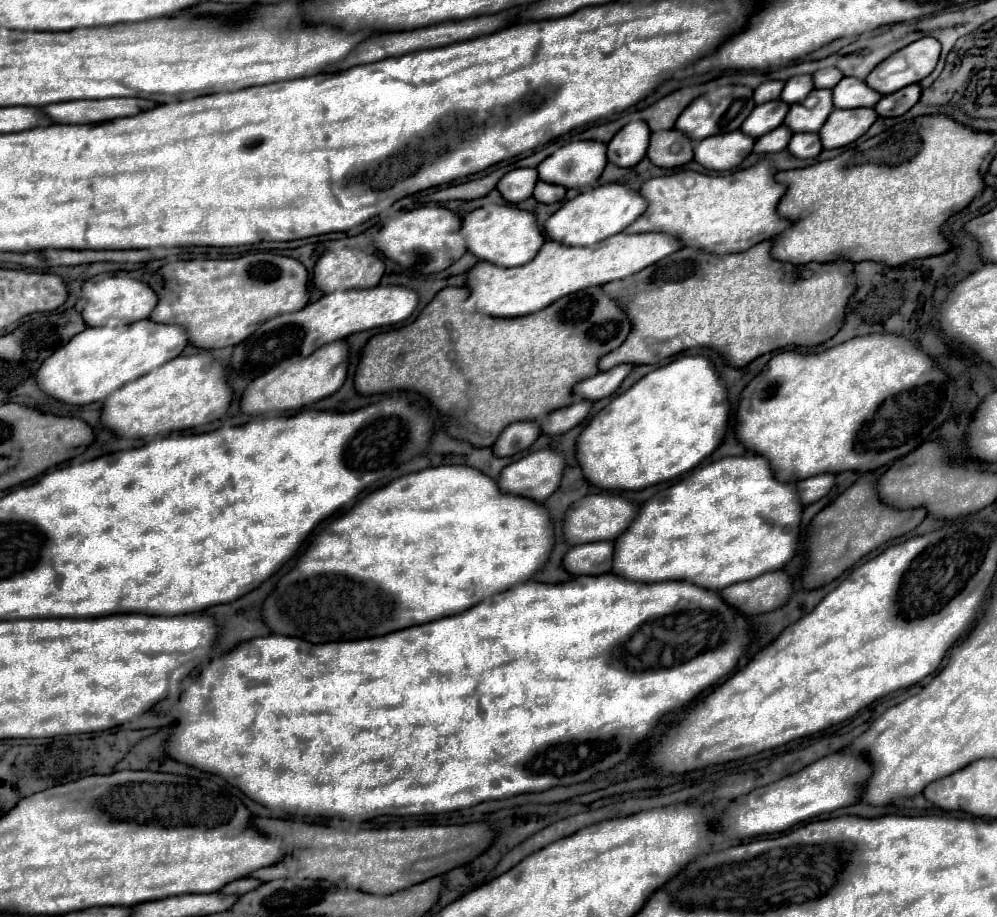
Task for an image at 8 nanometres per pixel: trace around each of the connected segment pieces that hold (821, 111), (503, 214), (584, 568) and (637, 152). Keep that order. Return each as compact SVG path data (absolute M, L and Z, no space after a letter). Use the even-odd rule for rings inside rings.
M814 89L810 93L814 105L808 105L810 99L804 103L790 105L790 111L784 119L784 125L792 129L792 133L818 133L828 115L832 113L832 91L830 89Z
M484 205L468 213L462 221L462 235L474 257L500 267L518 267L532 261L544 243L544 235L536 225L534 215L510 205Z
M598 541L596 545L576 545L564 555L562 565L568 573L576 577L608 573L612 551L614 545L610 541ZM594 563L602 563L602 565L594 565Z
M632 121L624 125L608 143L608 161L616 167L638 165L648 149L650 129L642 121Z

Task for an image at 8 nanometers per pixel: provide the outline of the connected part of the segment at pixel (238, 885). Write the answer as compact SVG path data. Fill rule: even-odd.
M240 879L240 881L234 881L234 883L230 883L228 887L222 887L218 893L226 893L226 895L244 895L246 893L246 889L256 889L260 885L260 881L256 881L256 879Z

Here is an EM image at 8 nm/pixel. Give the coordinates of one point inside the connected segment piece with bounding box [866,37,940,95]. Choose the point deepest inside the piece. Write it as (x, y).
(912, 63)

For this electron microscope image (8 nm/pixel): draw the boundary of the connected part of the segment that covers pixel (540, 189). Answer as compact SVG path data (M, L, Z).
M538 181L534 187L534 199L540 203L556 203L562 201L566 195L566 189L560 185L550 185L544 181Z

